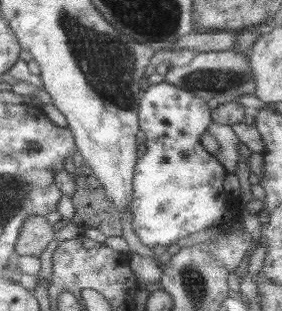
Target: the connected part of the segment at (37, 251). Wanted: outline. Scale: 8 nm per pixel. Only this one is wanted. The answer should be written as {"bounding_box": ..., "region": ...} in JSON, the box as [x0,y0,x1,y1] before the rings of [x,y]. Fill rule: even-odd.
{"bounding_box":[16,215,56,257],"region":[[[32,215],[32,217],[28,217],[16,245],[17,254],[40,257],[44,253],[44,249],[56,238],[56,231],[52,224],[46,216]]]}

